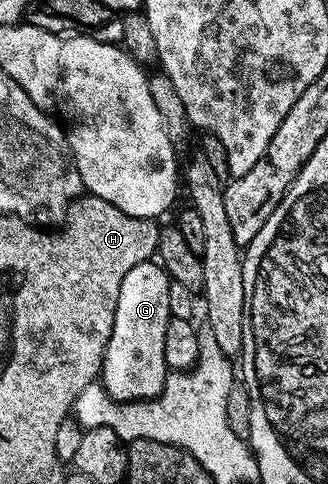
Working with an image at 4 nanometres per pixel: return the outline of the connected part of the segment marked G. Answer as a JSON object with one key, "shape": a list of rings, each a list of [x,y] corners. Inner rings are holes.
{"shape":[[[154,261],[136,265],[124,277],[124,285],[120,285],[120,297],[116,301],[116,321],[112,321],[112,337],[106,342],[106,352],[102,357],[100,382],[107,394],[119,403],[136,403],[157,399],[166,384],[168,368],[164,357],[164,329],[172,317],[168,305],[168,289],[171,278],[166,270]]]}

